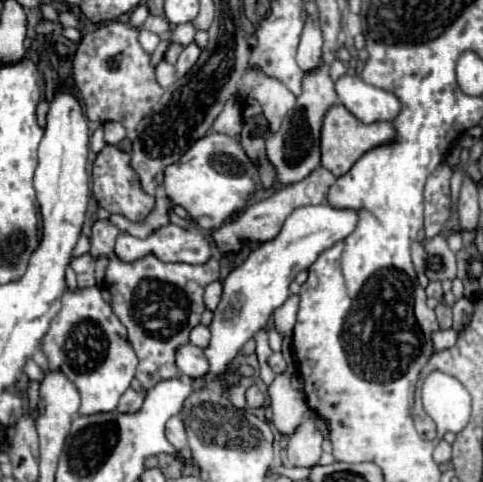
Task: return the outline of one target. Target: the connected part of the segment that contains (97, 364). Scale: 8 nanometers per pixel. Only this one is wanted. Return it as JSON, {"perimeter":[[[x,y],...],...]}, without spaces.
{"perimeter":[[[97,287],[63,293],[63,307],[57,313],[57,317],[53,319],[51,329],[45,335],[41,349],[45,351],[45,355],[49,359],[49,369],[61,369],[77,385],[77,389],[81,393],[81,409],[79,409],[81,415],[115,411],[119,397],[129,389],[129,383],[137,369],[137,355],[127,339],[127,331],[121,325],[121,321],[117,319],[117,315],[111,311],[109,303],[101,297],[101,291]]]}

